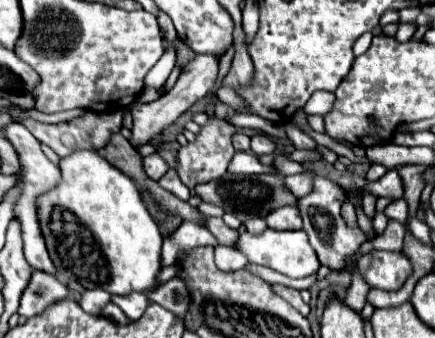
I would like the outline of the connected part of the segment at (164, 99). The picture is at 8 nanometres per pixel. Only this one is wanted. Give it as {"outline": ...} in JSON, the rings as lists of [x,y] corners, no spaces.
{"outline":[[[196,55],[196,59],[182,71],[182,75],[178,77],[176,85],[166,95],[162,95],[160,99],[156,99],[152,103],[134,103],[132,105],[130,113],[132,113],[132,119],[134,119],[134,127],[132,127],[130,143],[134,147],[148,143],[150,137],[160,133],[168,125],[172,125],[196,101],[200,101],[202,97],[210,95],[214,85],[216,85],[216,79],[218,79],[218,57],[214,57],[214,55]]]}

